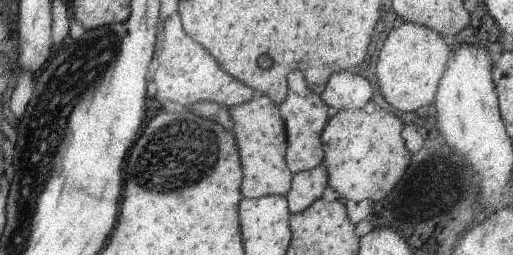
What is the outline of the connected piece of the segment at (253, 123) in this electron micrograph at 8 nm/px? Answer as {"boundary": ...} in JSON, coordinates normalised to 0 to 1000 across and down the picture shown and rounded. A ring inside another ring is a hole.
{"boundary":[[[501,369],[487,400],[450,424],[413,396],[398,396],[365,427],[394,463],[431,486],[458,541],[476,686],[470,722],[474,780],[501,780],[526,765],[558,773],[563,761],[573,686],[559,655],[558,490],[546,455],[542,416],[528,384]]]}

